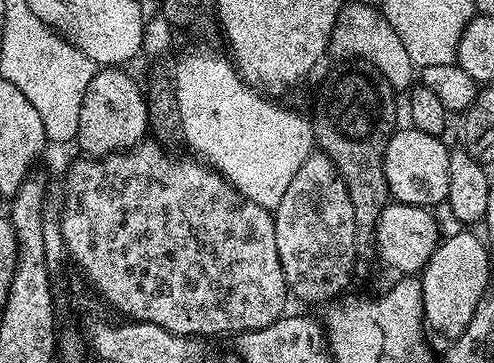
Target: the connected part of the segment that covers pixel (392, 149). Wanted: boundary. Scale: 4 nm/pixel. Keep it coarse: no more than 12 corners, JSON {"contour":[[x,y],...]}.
{"contour":[[415,128],[386,144],[389,195],[447,203],[450,146]]}

